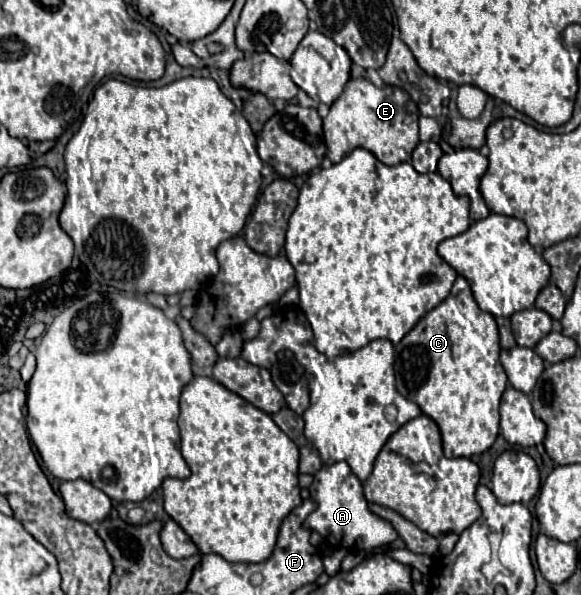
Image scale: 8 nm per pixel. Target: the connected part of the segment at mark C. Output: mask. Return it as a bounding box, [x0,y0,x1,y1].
[394,277,508,457]

